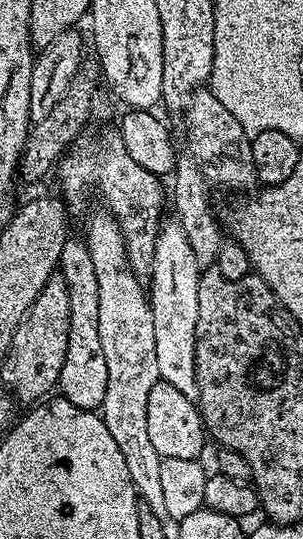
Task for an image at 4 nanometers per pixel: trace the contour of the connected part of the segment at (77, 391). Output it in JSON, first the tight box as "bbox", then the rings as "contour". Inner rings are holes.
{"bbox":[57,237,107,411],"contour":[[[80,237],[65,239],[59,277],[67,284],[67,296],[71,300],[67,360],[63,360],[63,372],[57,381],[59,394],[75,404],[75,408],[96,411],[103,404],[103,396],[107,396],[107,359],[103,357],[103,344],[99,341],[99,284],[95,264],[87,244]]]}

